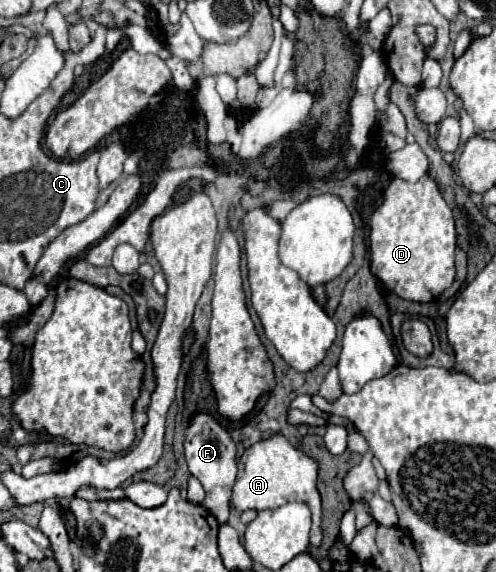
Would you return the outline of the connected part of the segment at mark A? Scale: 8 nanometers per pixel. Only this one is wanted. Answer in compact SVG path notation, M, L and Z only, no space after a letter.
M273 433L267 439L261 439L247 447L239 459L239 473L233 485L231 503L235 509L277 509L287 501L303 501L309 505L313 513L311 527L311 545L321 547L323 531L321 531L321 497L317 491L317 461L293 447L285 435Z

